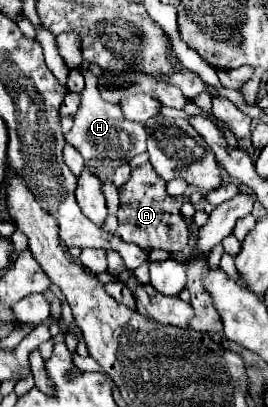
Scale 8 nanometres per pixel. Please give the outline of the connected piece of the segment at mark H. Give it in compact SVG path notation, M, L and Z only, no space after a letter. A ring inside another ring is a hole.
M88 83L82 91L82 103L74 115L74 127L66 133L66 143L72 145L84 159L122 159L130 161L138 153L146 151L146 129L140 123L128 121L122 117L120 105L106 103L98 87Z

